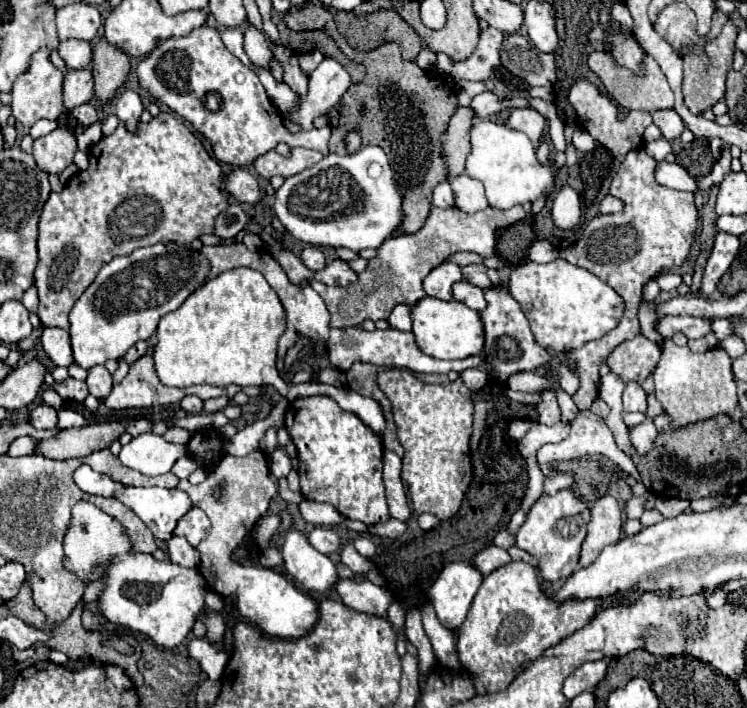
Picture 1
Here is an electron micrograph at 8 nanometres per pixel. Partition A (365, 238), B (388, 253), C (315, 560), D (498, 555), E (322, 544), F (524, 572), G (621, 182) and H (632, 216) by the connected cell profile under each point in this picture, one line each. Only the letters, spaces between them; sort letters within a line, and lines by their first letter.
A
B
C
D
E
F
G H

